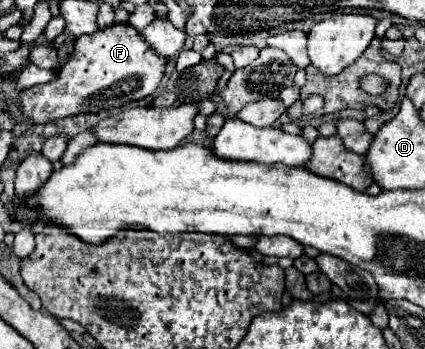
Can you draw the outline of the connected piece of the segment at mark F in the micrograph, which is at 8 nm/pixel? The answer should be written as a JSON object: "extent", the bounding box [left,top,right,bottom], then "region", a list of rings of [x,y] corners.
{"extent":[22,25,166,123],"region":[[[110,25],[98,29],[92,35],[82,35],[76,39],[76,49],[60,69],[60,77],[46,85],[34,85],[22,91],[22,113],[34,123],[46,123],[78,113],[98,113],[102,109],[116,109],[132,101],[140,101],[152,95],[166,69],[166,59],[152,53],[150,45],[144,41],[132,25]]]}

